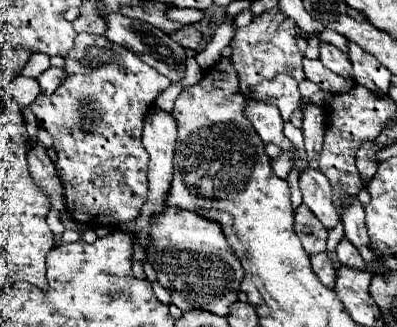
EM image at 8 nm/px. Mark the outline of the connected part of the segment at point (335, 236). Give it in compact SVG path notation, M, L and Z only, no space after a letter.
M339 223L339 227L335 227L335 231L329 231L329 239L327 239L326 246L327 253L333 253L335 247L341 243L341 239L343 239L343 227Z

